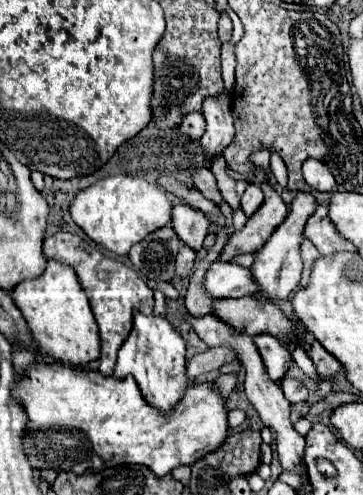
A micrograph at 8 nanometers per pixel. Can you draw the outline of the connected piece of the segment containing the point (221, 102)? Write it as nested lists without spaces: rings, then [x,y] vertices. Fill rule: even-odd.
[[[228,92],[218,94],[216,98],[206,98],[202,108],[206,120],[206,132],[200,140],[200,148],[206,160],[222,154],[222,150],[234,138],[234,120],[230,114],[230,96]]]

